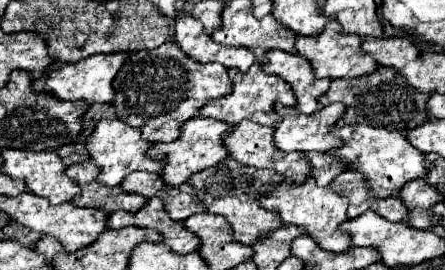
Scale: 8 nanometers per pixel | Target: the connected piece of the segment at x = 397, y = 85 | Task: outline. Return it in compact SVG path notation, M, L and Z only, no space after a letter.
M379 67L375 73L357 79L333 79L329 91L319 97L319 105L329 105L333 101L343 103L347 109L343 117L337 121L337 127L353 125L353 123L367 123L371 127L385 127L385 129L411 129L423 125L429 115L425 111L427 95L411 87L395 69Z

